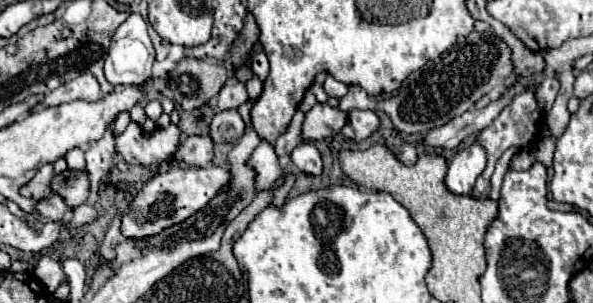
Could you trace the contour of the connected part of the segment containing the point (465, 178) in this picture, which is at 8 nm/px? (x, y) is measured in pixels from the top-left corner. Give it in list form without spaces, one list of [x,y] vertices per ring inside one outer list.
[[[468,143],[462,147],[452,161],[448,163],[448,175],[446,175],[446,187],[452,193],[468,195],[476,183],[476,177],[486,167],[486,151],[480,143]]]

